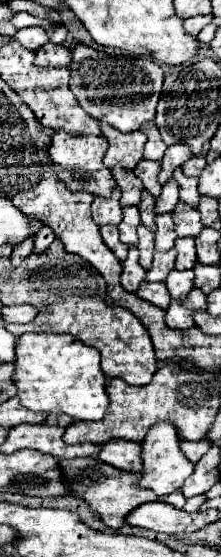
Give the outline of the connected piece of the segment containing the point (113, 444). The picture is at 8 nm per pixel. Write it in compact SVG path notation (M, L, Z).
M114 438L114 440L106 442L106 446L98 454L98 458L118 470L142 472L142 442Z

